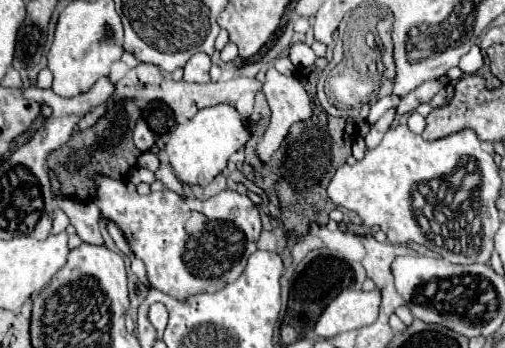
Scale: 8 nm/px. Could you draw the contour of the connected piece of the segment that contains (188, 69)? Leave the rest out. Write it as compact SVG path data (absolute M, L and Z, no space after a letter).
M199 52L195 56L191 56L185 64L185 76L183 80L187 82L209 82L209 68L211 68L211 60L207 54Z

